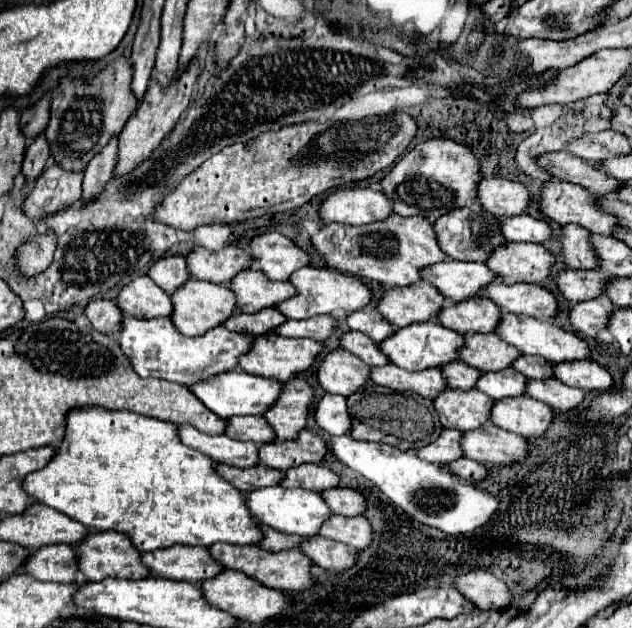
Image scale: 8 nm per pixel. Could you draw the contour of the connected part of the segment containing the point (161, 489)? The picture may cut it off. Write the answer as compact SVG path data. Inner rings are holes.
M75 407L67 413L65 417L67 427L65 427L65 437L61 441L61 445L57 447L53 459L39 471L29 473L23 479L23 489L27 495L31 495L35 501L83 523L87 529L91 531L119 531L123 535L127 535L131 539L131 543L135 545L137 551L145 553L145 551L155 551L155 549L163 549L163 547L171 547L171 545L203 545L209 547L211 543L223 541L223 543L231 543L231 545L249 545L249 543L257 543L257 539L261 539L261 531L259 525L253 521L253 517L249 515L249 511L245 509L245 499L243 493L237 491L231 483L223 481L217 473L215 473L215 463L201 455L199 451L193 451L189 447L185 447L179 439L177 439L177 425L173 423L165 423L165 421L157 421L157 419L149 419L149 417L141 417L137 413L129 413L129 411L109 411L103 407Z

